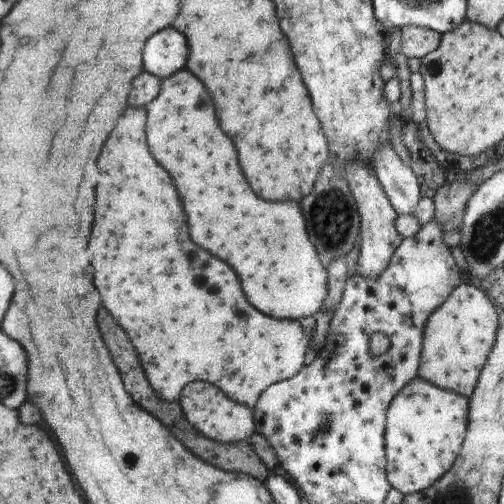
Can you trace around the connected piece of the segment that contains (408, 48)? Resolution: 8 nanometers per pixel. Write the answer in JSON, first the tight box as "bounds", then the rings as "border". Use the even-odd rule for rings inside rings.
{"bounds":[400,27,442,58],"border":[[[404,27],[400,34],[401,52],[407,58],[422,58],[435,51],[442,42],[439,32],[422,27]]]}

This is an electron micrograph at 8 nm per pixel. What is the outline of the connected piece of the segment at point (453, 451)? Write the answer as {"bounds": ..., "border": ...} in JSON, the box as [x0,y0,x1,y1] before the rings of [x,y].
{"bounds":[387,378,469,496],"border":[[[423,378],[407,384],[391,403],[387,414],[387,475],[404,496],[426,491],[442,479],[458,456],[465,439],[469,399]]]}

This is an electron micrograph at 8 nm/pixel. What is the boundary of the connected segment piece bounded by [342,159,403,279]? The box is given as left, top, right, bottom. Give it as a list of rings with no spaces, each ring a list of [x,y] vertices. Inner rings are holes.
[[[358,159],[345,167],[342,177],[354,195],[360,217],[359,244],[357,245],[359,257],[355,274],[374,279],[387,270],[396,250],[403,242],[403,236],[396,228],[400,214],[395,211],[395,208],[392,208],[391,201],[388,200],[386,193],[382,190],[370,164]]]

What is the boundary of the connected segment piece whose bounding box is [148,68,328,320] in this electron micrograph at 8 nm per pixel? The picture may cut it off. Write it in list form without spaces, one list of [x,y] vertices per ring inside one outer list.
[[[186,68],[163,82],[162,94],[148,106],[148,138],[154,156],[176,176],[184,204],[188,204],[188,216],[192,220],[192,236],[204,244],[211,253],[228,261],[241,276],[248,300],[264,315],[276,319],[300,320],[320,313],[326,303],[328,280],[326,268],[317,255],[308,234],[304,216],[296,202],[266,202],[260,200],[242,170],[240,154],[234,140],[222,130],[216,104],[204,81]]]

